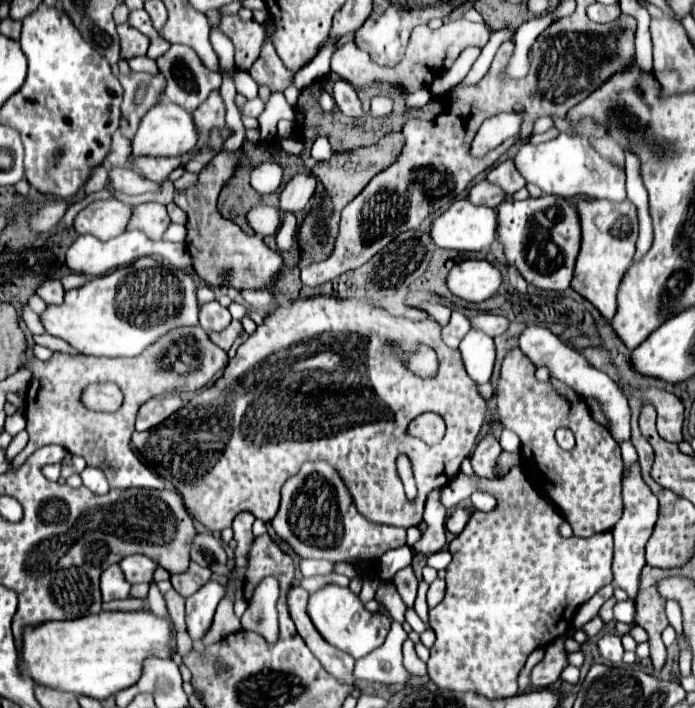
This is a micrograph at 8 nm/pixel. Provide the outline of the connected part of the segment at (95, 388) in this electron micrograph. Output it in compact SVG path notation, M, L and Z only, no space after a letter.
M91 384L83 392L83 404L89 410L114 412L123 402L123 394L113 384Z

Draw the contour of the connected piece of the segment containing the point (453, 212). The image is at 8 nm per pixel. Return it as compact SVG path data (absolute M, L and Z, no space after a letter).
M469 198L455 200L449 210L435 218L431 226L431 238L439 248L453 248L463 252L477 252L497 244L497 210L469 202Z

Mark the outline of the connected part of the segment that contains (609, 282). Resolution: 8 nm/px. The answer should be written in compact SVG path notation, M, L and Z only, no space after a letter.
M581 200L577 204L581 216L581 252L575 264L575 276L571 286L583 294L605 318L613 318L617 312L617 290L625 270L631 266L637 242L637 208L625 202L609 200Z

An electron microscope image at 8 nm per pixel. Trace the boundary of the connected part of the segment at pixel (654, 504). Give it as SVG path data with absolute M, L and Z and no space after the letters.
M633 466L629 474L625 474L623 478L623 516L611 530L615 536L615 554L613 554L615 580L613 582L619 588L623 588L631 600L635 600L639 594L639 576L641 576L641 568L645 566L645 544L653 532L657 514L659 514L657 496L653 496L653 492L641 480L639 466Z

